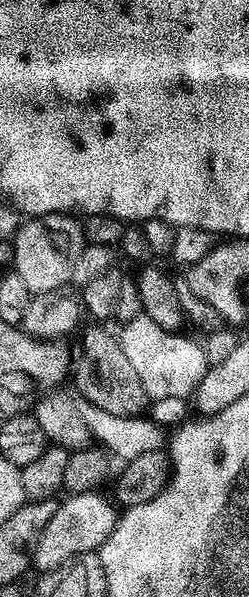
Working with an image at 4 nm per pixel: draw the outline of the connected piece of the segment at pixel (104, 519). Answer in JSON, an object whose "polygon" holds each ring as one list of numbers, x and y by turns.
{"polygon":[[99,492,76,493,67,496,59,504,56,515,48,519,48,527,44,527,44,535,40,535,40,543,36,543,34,552,35,570,45,575,56,571,61,565,67,565,75,557,81,557,83,553,94,553,101,550,102,544,112,535,114,525,118,522,119,514,114,513,110,507,111,502,100,499]]}

